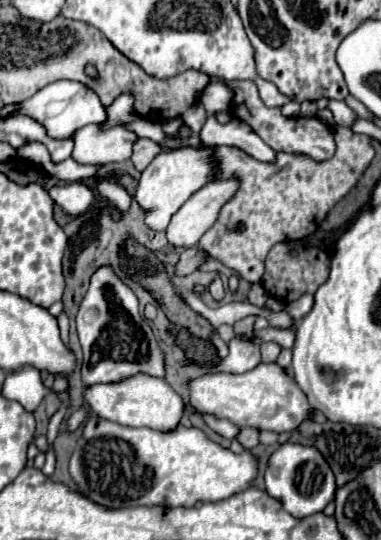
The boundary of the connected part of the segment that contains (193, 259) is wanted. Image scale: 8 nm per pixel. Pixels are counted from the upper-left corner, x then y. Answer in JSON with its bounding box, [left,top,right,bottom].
[174,248,204,276]

